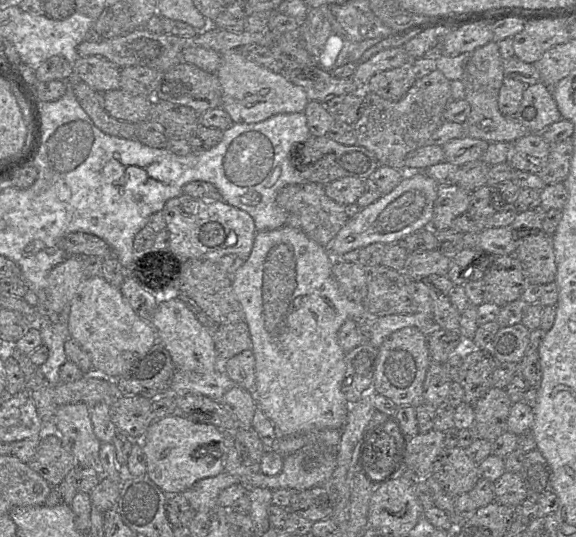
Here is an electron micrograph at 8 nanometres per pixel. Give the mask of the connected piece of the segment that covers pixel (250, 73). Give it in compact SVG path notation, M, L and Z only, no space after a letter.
M242 53L221 54L221 63L216 72L221 85L221 107L233 123L258 123L277 114L303 112L310 101L305 90L275 73L248 60Z

